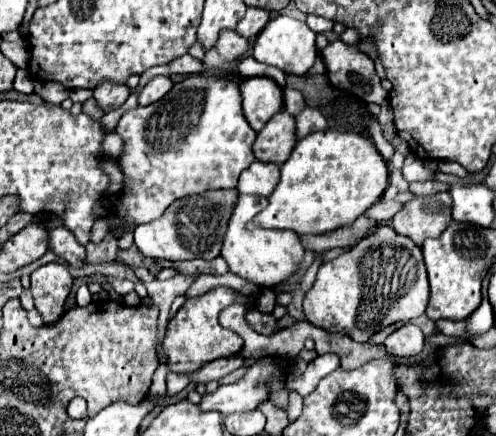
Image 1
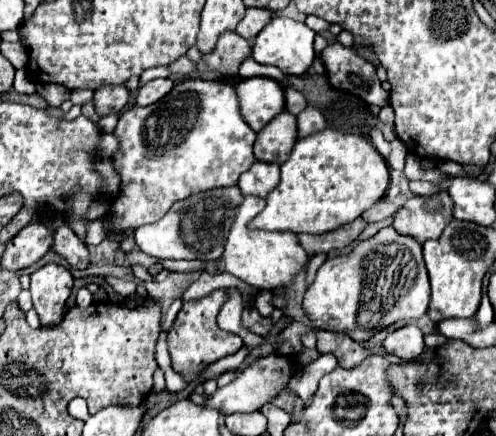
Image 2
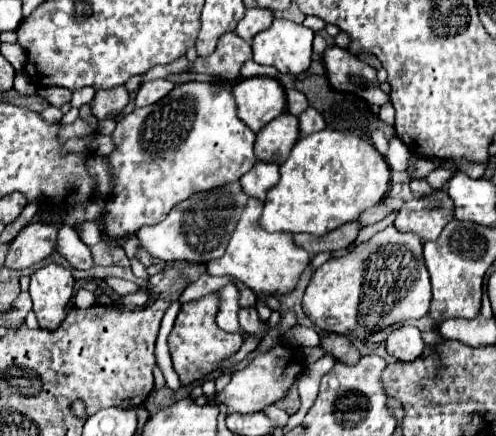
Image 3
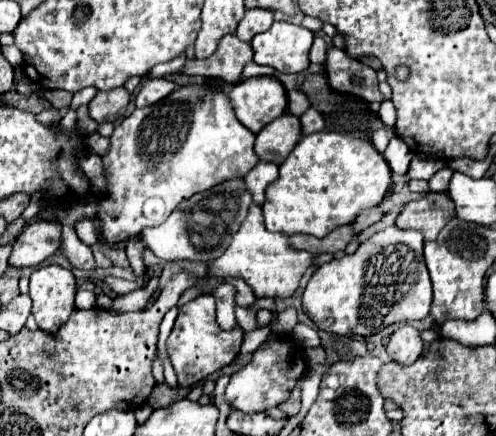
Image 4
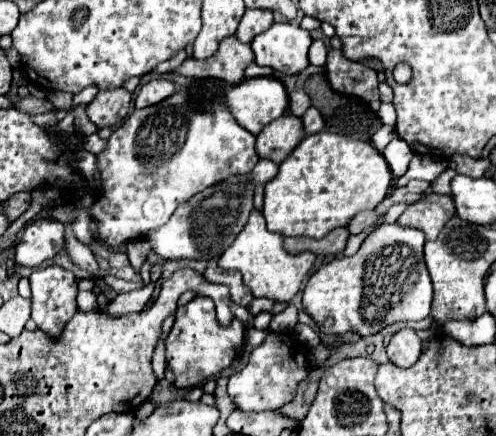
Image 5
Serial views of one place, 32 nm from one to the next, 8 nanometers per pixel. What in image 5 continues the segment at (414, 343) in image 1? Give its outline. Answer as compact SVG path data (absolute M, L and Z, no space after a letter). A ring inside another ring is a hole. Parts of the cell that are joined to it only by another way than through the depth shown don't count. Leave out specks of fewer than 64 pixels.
M402 328L392 336L386 350L388 350L390 362L394 362L396 366L402 366L402 368L408 368L422 354L422 340L418 338L414 328Z

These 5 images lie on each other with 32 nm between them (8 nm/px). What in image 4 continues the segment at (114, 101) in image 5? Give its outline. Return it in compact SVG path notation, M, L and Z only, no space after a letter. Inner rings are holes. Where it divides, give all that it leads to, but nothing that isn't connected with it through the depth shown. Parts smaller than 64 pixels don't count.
M114 88L114 90L108 90L108 92L98 92L94 96L94 100L88 104L90 108L90 116L96 120L96 122L116 122L116 120L122 120L124 116L124 110L130 102L130 94L126 88Z

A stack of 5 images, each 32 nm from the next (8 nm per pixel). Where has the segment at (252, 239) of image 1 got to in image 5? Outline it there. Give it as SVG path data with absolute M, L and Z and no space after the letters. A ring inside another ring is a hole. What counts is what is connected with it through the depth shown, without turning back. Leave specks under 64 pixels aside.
M252 208L250 218L244 224L244 228L234 238L232 246L220 256L218 268L224 272L240 272L244 284L250 288L250 292L256 298L272 298L272 300L288 302L298 292L300 282L308 274L308 270L312 268L314 260L316 260L316 256L312 252L290 254L284 248L284 236L268 232L262 212Z

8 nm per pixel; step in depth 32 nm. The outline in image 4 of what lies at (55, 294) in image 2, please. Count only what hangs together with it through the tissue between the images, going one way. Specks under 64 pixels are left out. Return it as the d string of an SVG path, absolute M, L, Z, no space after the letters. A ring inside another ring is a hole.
M50 264L38 268L30 276L32 314L40 330L56 332L70 316L76 296L76 280L70 270Z

